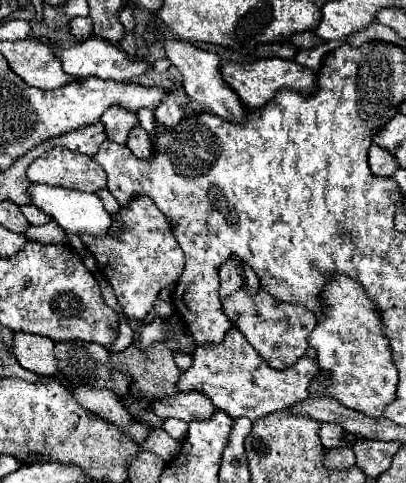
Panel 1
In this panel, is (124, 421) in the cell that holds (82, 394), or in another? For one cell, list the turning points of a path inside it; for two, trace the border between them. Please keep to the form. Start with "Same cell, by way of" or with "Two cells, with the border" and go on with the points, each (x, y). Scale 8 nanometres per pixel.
Same cell, by way of (119, 411)

